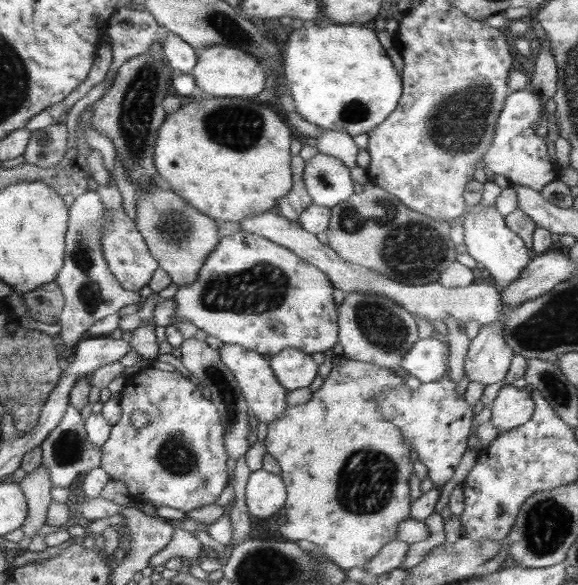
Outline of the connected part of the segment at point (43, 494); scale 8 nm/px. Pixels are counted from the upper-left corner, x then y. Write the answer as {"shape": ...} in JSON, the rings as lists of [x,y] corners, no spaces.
{"shape":[[[44,463],[36,471],[28,473],[19,485],[28,504],[27,517],[20,529],[24,537],[32,538],[46,524],[48,507],[53,501],[50,494],[52,481]]]}

